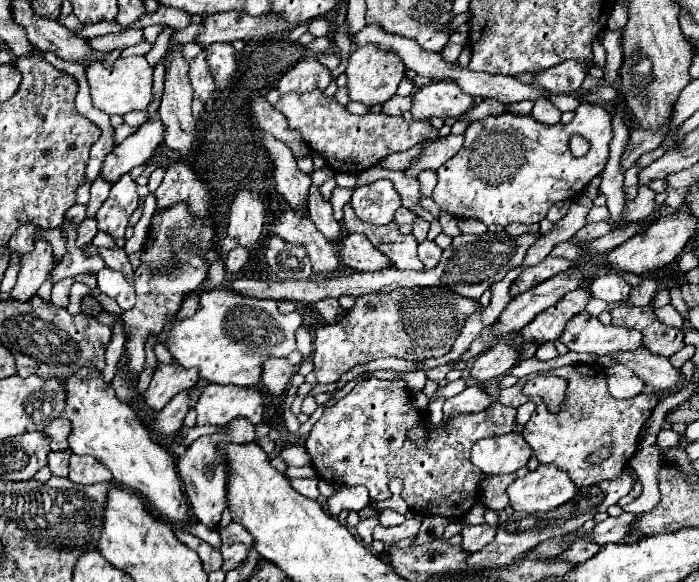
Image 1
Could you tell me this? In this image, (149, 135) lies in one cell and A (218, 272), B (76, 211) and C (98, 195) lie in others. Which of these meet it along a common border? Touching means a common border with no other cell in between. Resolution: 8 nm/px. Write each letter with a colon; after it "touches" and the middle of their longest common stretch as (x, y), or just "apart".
A: apart
B: apart
C: touches (105, 180)

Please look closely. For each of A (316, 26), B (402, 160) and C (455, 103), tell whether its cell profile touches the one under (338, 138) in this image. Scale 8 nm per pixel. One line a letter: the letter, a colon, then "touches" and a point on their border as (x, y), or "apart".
A: apart
B: touches (407, 149)
C: touches (420, 120)

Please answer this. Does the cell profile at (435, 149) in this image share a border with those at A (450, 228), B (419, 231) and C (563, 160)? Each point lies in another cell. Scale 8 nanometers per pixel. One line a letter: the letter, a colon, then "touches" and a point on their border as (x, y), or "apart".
A: apart
B: apart
C: touches (454, 154)

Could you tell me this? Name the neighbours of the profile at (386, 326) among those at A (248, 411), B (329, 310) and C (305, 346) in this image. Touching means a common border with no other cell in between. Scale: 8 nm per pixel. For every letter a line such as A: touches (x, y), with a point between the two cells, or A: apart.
A: apart
B: touches (336, 322)
C: touches (312, 344)

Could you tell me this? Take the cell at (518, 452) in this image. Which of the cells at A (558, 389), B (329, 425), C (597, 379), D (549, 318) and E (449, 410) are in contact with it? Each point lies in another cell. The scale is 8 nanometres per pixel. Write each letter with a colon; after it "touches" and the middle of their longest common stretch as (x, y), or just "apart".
A: apart
B: touches (476, 442)
C: touches (527, 443)
D: apart
E: apart

